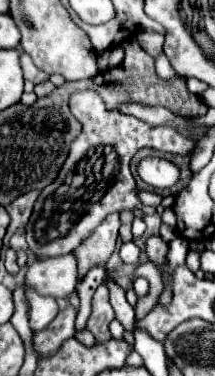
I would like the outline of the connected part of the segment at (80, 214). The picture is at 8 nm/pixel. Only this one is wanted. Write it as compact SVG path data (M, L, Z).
M82 91L70 97L70 111L82 123L82 133L70 143L68 157L54 179L36 199L32 217L26 225L26 241L30 251L38 259L66 255L74 251L92 231L106 219L106 215L124 209L142 209L146 215L154 215L156 209L144 205L138 199L138 187L130 175L130 161L138 149L156 149L186 157L196 141L182 135L176 127L162 125L150 127L140 119L122 115L118 111L106 111L104 101L96 91Z

